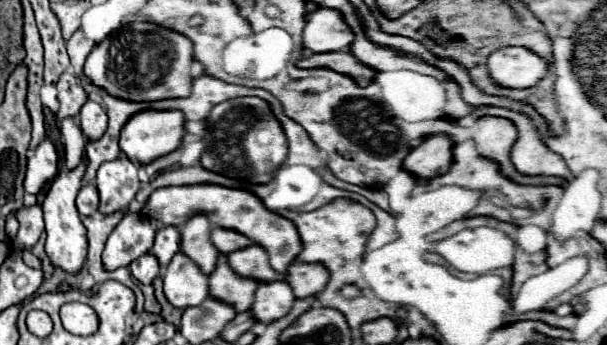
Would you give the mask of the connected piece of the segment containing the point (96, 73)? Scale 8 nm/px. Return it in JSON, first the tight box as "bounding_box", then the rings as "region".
{"bounding_box":[83,23,193,103],"region":[[[129,23],[93,47],[83,73],[95,87],[111,97],[151,103],[189,97],[193,85],[191,63],[193,43],[187,37],[175,35],[175,31],[167,31],[165,27],[155,27],[155,23]]]}

